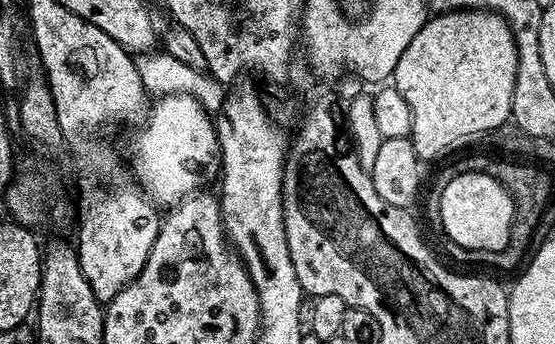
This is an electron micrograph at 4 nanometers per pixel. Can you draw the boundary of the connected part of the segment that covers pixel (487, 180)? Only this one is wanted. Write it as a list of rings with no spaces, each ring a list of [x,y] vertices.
[[[464,170],[448,182],[441,191],[441,227],[446,237],[466,251],[502,251],[509,240],[513,220],[513,202],[507,189],[483,171]]]

